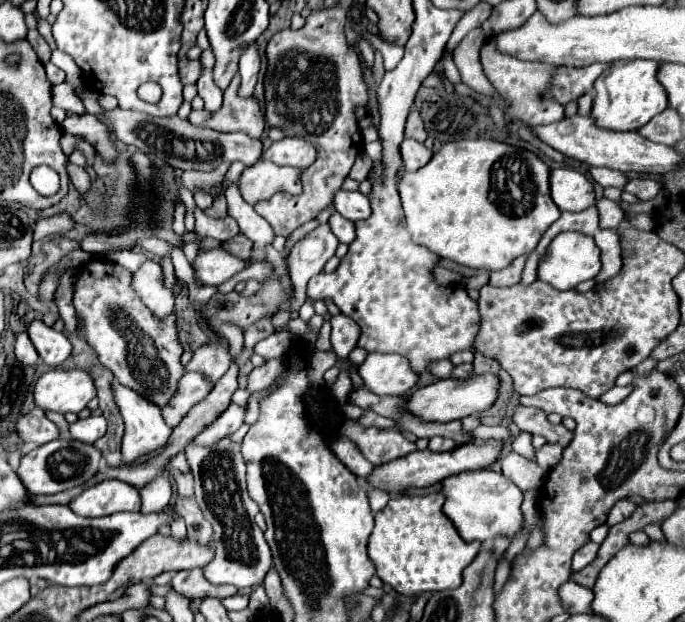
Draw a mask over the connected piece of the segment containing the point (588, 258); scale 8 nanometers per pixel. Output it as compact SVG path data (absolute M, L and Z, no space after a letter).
M559 233L551 241L543 261L539 263L537 277L539 281L553 285L555 289L573 289L581 281L593 279L599 271L601 271L601 251L597 249L591 237L581 233Z

